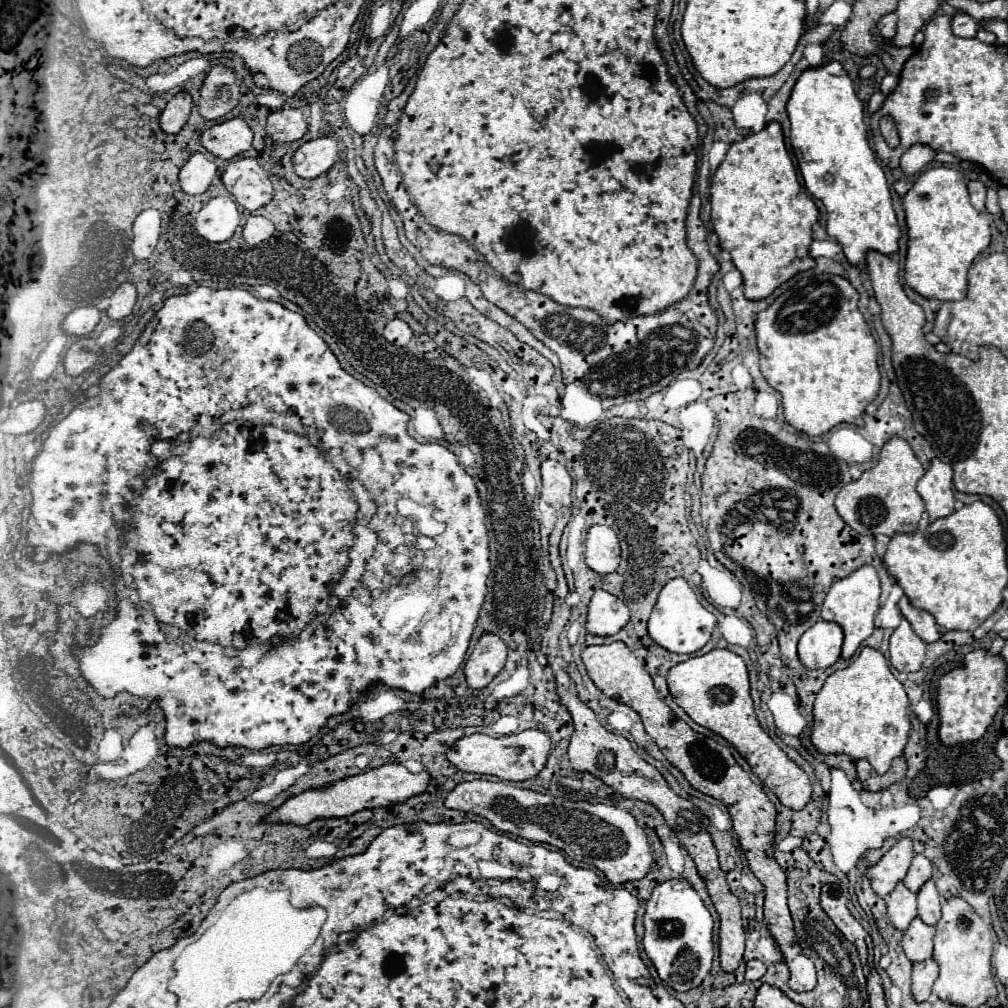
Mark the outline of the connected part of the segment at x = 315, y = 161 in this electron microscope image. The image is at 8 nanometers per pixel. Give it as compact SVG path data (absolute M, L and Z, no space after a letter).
M323 136L299 146L293 154L293 168L301 178L317 178L325 174L339 158L339 146L333 138Z

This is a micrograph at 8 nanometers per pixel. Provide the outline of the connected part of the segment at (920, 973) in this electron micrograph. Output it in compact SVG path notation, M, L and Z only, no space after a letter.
M927 958L923 962L913 964L913 984L911 984L911 992L915 996L917 1002L925 1002L931 994L931 986L937 980L939 974L939 966L933 958Z

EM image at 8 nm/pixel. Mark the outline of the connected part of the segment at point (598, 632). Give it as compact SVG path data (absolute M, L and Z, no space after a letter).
M597 590L589 602L587 632L593 636L613 636L629 622L627 606L605 590Z

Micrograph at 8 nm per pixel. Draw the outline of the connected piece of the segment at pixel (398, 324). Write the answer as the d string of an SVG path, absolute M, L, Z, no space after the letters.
M395 318L395 320L389 320L385 330L383 330L383 336L387 342L391 342L393 346L401 348L401 346L407 346L407 342L411 340L413 336L413 330L407 326L407 322Z

